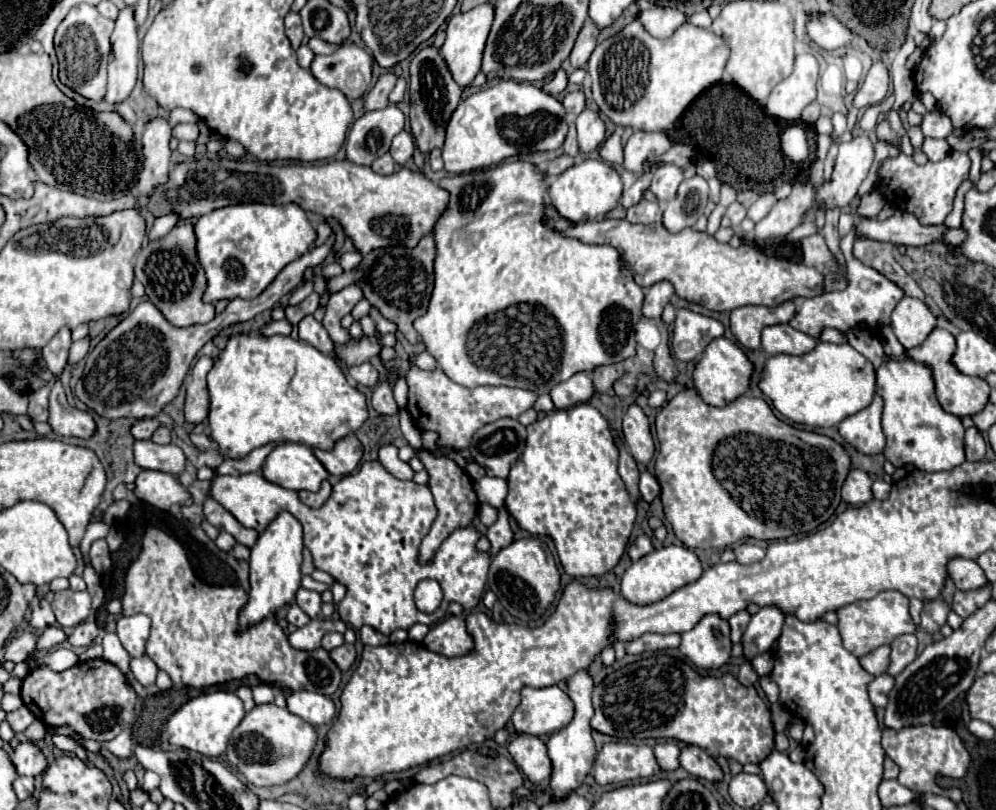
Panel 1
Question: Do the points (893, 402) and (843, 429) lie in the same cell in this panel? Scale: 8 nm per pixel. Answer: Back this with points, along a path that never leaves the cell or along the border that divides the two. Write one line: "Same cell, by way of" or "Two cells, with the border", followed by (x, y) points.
Two cells, with the border (875, 394), (878, 394), (883, 401), (883, 413), (881, 416), (881, 424), (886, 438), (886, 446), (883, 454)

